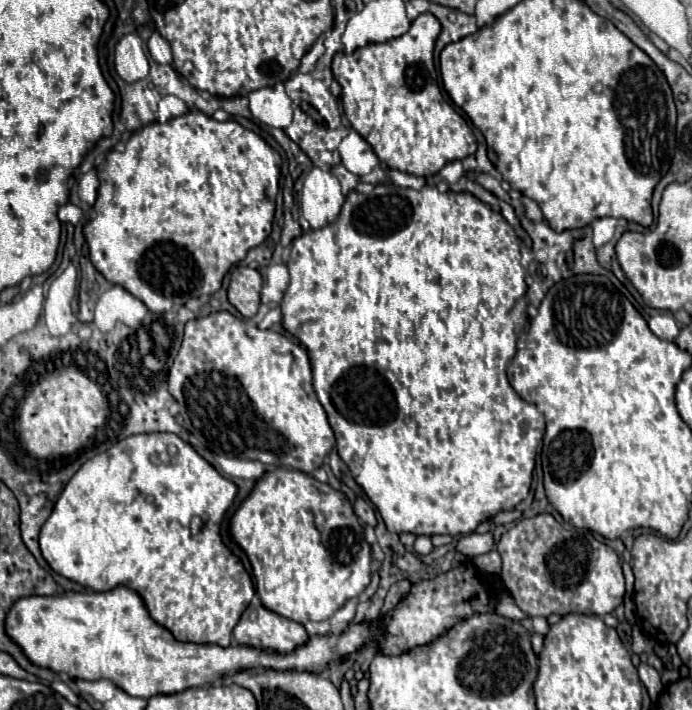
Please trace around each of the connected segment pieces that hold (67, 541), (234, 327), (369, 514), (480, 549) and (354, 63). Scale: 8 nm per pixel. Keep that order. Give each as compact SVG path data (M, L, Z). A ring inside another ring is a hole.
M135 434L117 442L107 452L93 456L75 472L41 527L40 550L57 574L95 592L109 591L117 584L137 590L151 618L169 628L177 640L229 646L231 632L255 594L243 562L221 538L221 524L235 496L237 486L221 476L215 466L177 434ZM197 514L205 524L203 530L193 536L189 524Z
M215 312L209 314L205 318L195 318L189 320L185 324L185 338L183 344L179 348L179 354L175 356L175 362L171 366L169 372L169 392L171 396L179 402L181 406L181 418L183 418L183 428L191 434L191 444L193 446L201 446L211 454L217 456L227 456L227 458L245 458L245 460L259 460L263 464L271 464L277 468L291 468L291 470L299 470L305 474L311 474L315 468L319 468L325 460L325 456L331 452L331 448L335 446L335 436L333 430L329 426L327 414L321 406L321 402L317 400L317 394L313 390L313 378L311 378L311 364L309 364L309 356L307 350L303 350L301 344L289 340L287 336L273 332L273 330L259 330L257 326L253 326L247 320L241 320L237 316L233 316L231 312Z
M359 496L359 498L355 500L353 508L355 508L355 514L357 514L365 524L371 524L371 526L375 526L375 524L377 524L375 514L373 514L373 508L369 506L369 502L367 502L365 498L361 498L361 496Z
M473 532L473 534L459 540L456 551L465 554L465 556L479 556L479 554L485 554L485 552L489 552L493 548L495 548L495 544L493 544L491 532L487 532L487 534Z
M421 14L411 22L407 34L393 38L385 44L369 44L353 54L335 54L333 56L333 76L341 86L341 104L347 120L359 132L359 136L373 148L377 158L393 170L401 170L413 176L431 176L437 174L447 162L463 160L477 150L475 136L467 126L465 118L443 98L439 84L429 76L437 76L433 64L435 40L441 32L441 24L433 14Z

